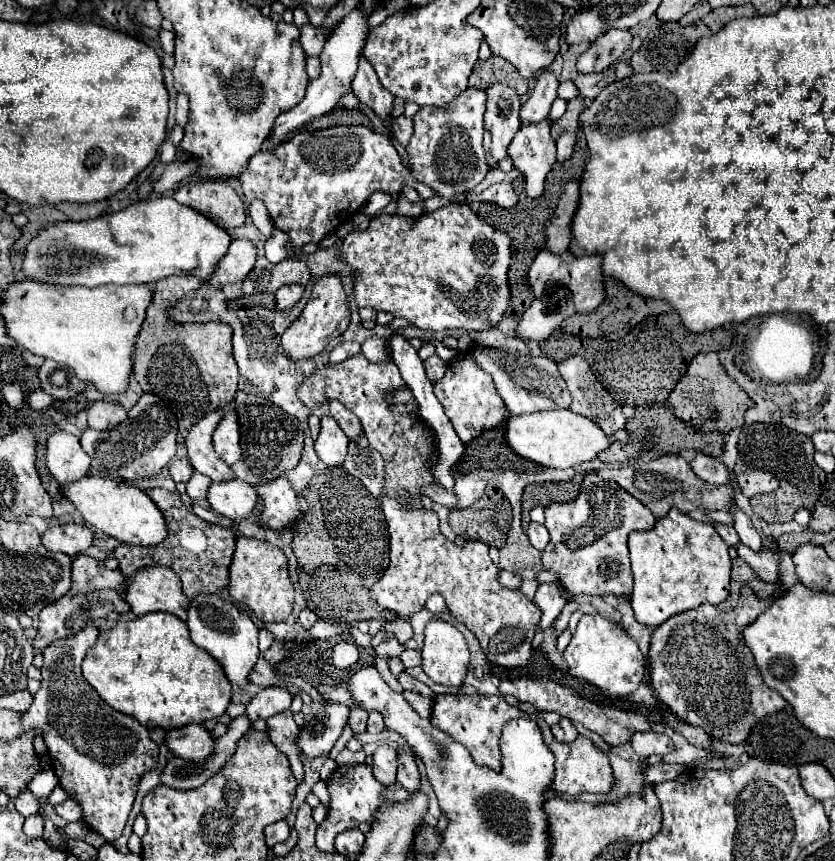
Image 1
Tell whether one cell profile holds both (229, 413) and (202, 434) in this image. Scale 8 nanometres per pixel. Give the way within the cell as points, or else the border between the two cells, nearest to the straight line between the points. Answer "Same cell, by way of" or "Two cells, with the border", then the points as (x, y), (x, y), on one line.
Two cells, with the border (223, 410), (223, 418), (221, 418), (220, 424), (216, 427), (216, 431), (213, 434), (213, 448), (216, 455), (230, 466)

